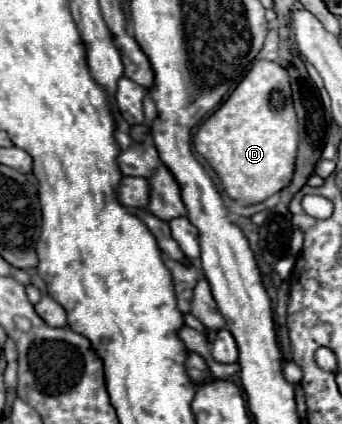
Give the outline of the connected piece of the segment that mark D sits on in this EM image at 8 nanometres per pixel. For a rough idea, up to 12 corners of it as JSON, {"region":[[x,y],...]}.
{"region":[[257,60],[193,146],[233,200],[291,182],[287,70]]}

